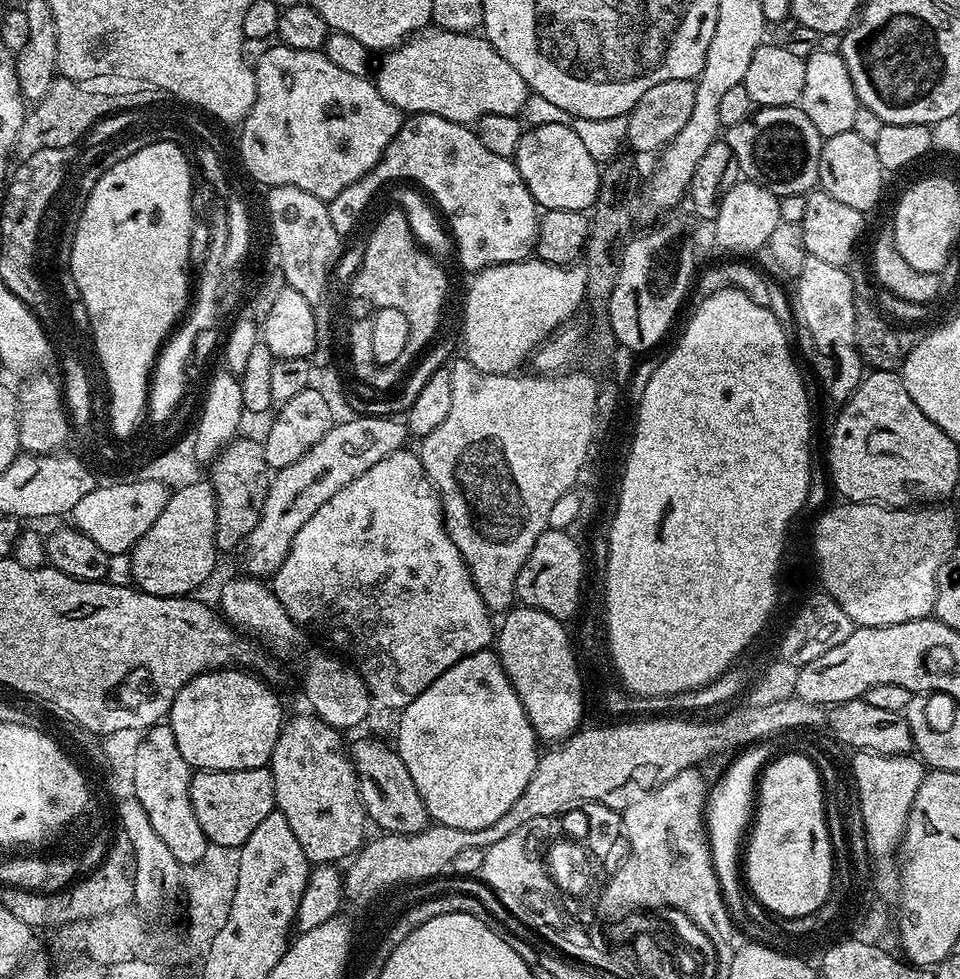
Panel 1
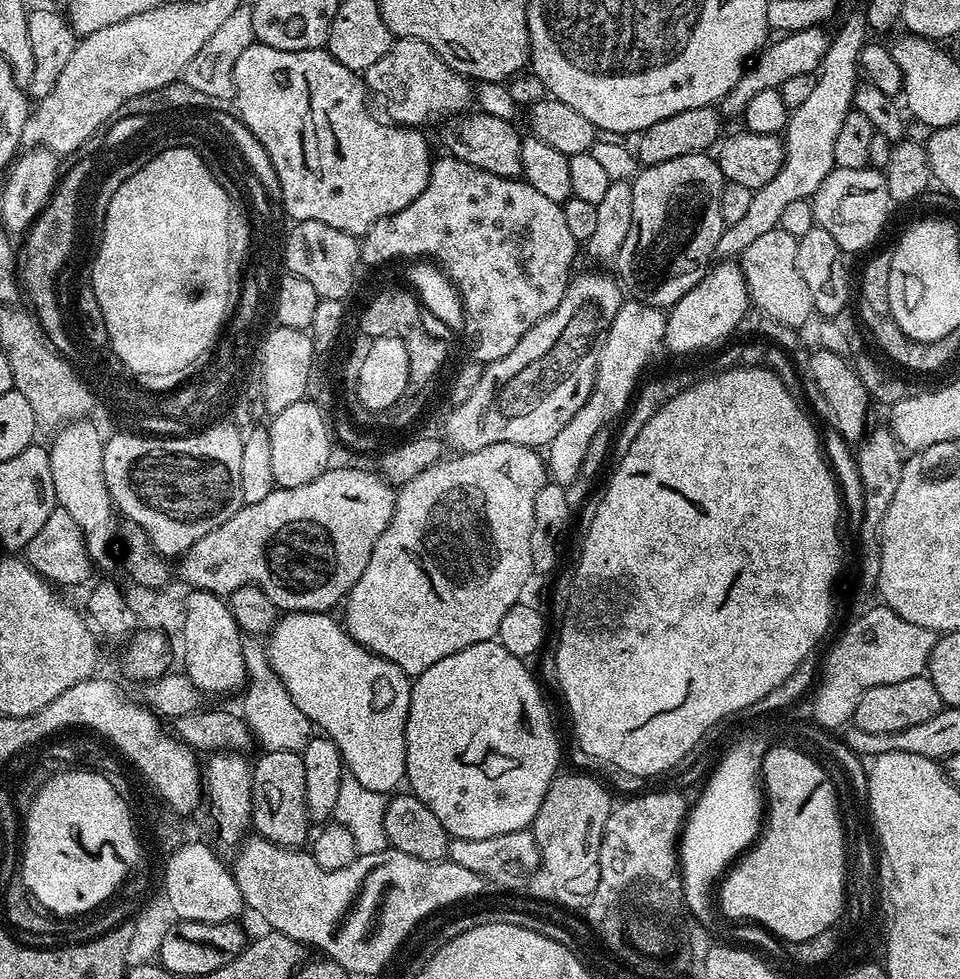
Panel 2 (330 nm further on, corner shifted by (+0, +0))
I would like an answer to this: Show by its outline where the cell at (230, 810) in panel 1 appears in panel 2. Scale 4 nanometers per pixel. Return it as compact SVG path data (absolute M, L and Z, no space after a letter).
M269 752L252 764L252 822L255 835L282 848L299 849L309 839L310 821L306 810L306 766L297 752Z

